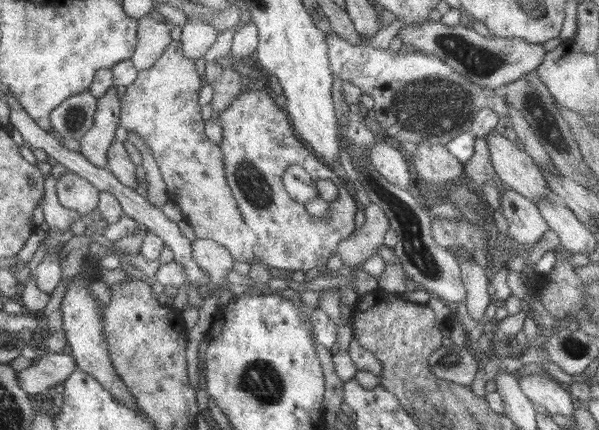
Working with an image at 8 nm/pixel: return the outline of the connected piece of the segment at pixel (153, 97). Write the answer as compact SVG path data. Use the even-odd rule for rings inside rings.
M172 40L150 68L138 71L136 80L120 97L119 124L138 133L149 146L166 183L169 201L180 205L183 219L193 227L196 237L222 245L234 261L251 264L257 259L253 251L256 236L245 223L228 186L220 144L205 136L197 102L202 79L195 70L195 62L185 57L181 48L181 41Z

